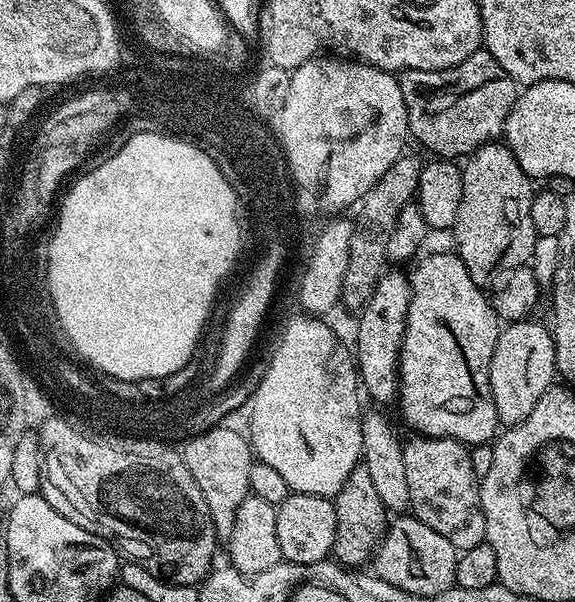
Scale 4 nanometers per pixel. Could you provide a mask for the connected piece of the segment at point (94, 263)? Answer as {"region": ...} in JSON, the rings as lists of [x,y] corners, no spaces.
{"region":[[[140,133],[128,139],[126,149],[122,150],[122,153],[120,153],[118,157],[115,157],[108,165],[105,165],[105,168],[98,169],[98,172],[94,173],[94,176],[90,176],[86,178],[85,181],[82,181],[82,183],[74,189],[73,193],[71,193],[70,200],[66,202],[61,229],[58,230],[58,236],[56,236],[54,240],[53,252],[51,254],[50,279],[53,282],[54,299],[58,304],[58,312],[61,313],[61,320],[64,322],[65,329],[68,330],[67,338],[71,348],[81,351],[90,357],[92,361],[97,361],[98,365],[101,365],[104,369],[108,369],[111,373],[121,374],[122,377],[142,377],[151,374],[154,378],[164,378],[184,368],[184,366],[194,358],[196,350],[199,348],[199,342],[204,336],[204,330],[208,325],[206,316],[209,315],[210,304],[214,301],[214,288],[216,288],[226,276],[231,276],[232,271],[229,268],[229,263],[230,260],[233,260],[235,251],[240,248],[241,224],[240,219],[238,219],[238,212],[240,212],[240,206],[236,199],[236,195],[232,191],[228,179],[224,179],[220,167],[213,159],[202,156],[197,150],[190,149],[187,145],[181,145],[180,139],[176,139],[168,133]]]}

